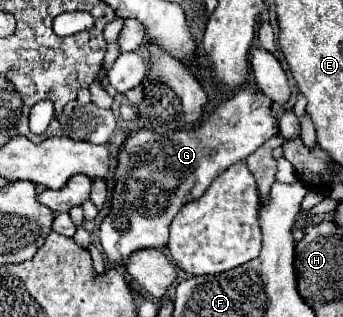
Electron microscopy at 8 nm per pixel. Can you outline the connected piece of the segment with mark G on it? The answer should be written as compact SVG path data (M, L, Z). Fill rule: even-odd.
M243 88L231 100L223 102L197 132L173 130L173 132L157 134L151 130L139 130L131 138L127 138L125 146L119 152L113 206L111 206L109 216L101 224L101 246L105 248L107 262L113 268L123 268L127 266L129 258L137 250L165 248L169 240L169 224L173 222L177 212L187 202L197 200L223 170L227 170L231 164L239 160L245 160L273 134L277 134L277 122L271 112L271 100L267 100L267 96L263 96L261 92Z

